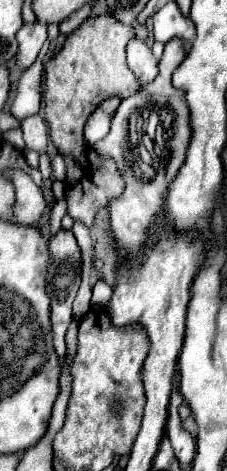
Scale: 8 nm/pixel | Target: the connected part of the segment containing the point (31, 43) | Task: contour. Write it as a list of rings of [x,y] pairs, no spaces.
[[[36,20],[32,24],[24,24],[18,30],[16,38],[18,38],[18,44],[20,44],[18,56],[16,56],[18,64],[20,64],[20,68],[30,68],[34,64],[40,48],[42,48],[42,44],[48,38],[46,36],[46,24],[42,20]]]

